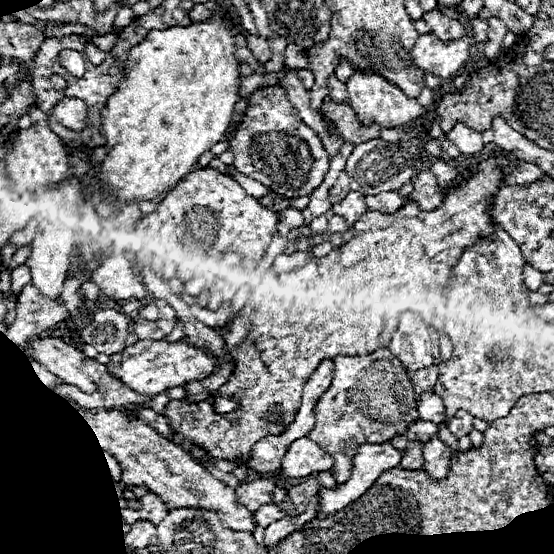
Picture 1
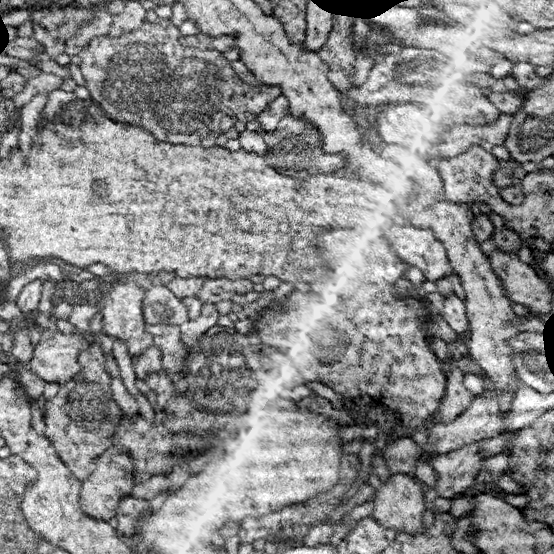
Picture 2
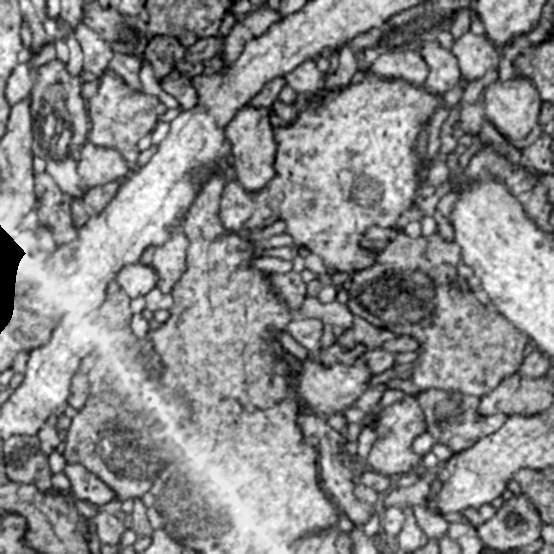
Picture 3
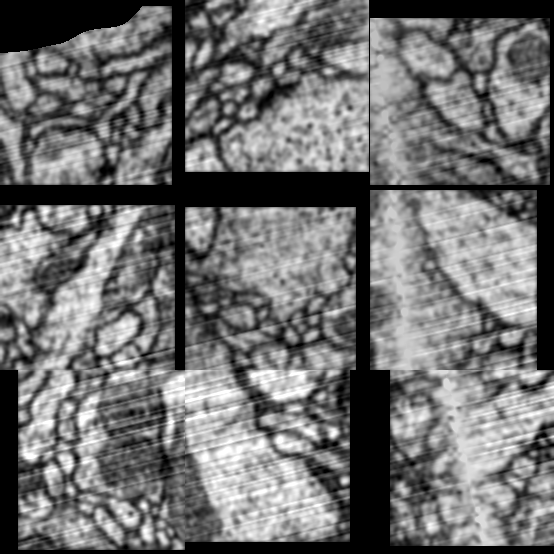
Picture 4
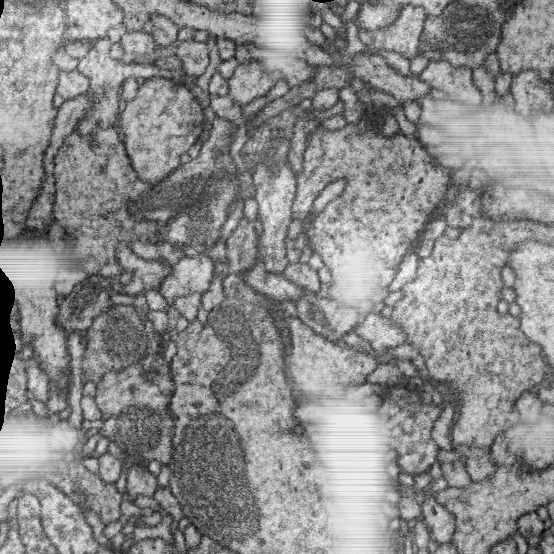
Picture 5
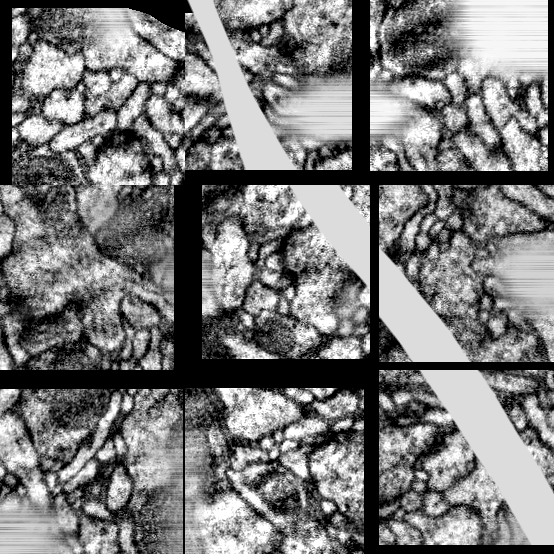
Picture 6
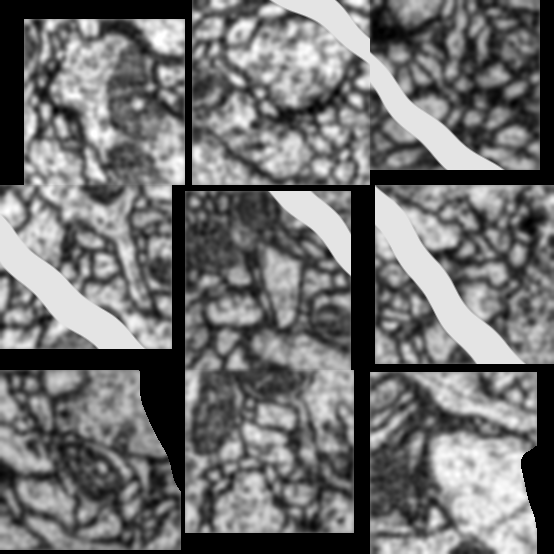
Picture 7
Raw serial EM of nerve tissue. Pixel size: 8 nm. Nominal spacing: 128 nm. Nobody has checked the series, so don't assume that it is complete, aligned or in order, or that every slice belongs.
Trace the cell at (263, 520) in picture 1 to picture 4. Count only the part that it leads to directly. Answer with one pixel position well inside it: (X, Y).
(21, 93)

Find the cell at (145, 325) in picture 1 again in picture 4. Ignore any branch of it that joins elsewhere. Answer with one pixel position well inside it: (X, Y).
(200, 122)

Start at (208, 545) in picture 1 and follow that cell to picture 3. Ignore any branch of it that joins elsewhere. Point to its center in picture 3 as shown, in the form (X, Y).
(127, 35)

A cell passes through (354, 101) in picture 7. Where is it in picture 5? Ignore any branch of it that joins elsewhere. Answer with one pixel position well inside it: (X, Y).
(479, 465)

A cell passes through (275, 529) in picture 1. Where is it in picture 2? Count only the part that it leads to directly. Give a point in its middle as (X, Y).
(523, 74)

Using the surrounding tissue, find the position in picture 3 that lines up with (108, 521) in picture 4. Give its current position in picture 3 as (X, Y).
(94, 496)

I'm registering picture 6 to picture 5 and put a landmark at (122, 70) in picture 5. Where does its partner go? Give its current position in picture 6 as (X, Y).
(79, 123)

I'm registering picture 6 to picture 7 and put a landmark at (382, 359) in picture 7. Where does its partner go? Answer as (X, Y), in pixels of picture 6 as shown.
(130, 183)

